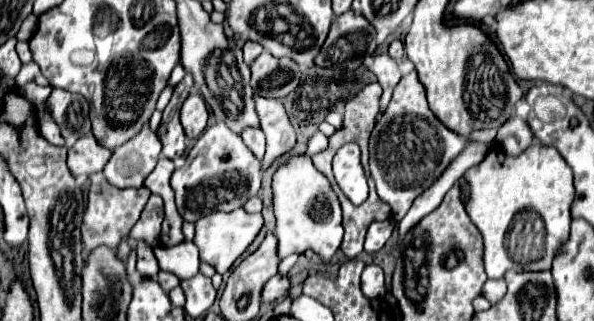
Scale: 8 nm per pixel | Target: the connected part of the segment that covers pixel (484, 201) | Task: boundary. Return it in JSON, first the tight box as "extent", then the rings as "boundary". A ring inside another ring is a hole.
{"extent":[463,143,575,279],"boundary":[[[533,143],[525,153],[519,157],[509,157],[503,153],[499,145],[491,149],[491,153],[475,167],[467,169],[463,179],[471,187],[469,203],[465,205],[467,215],[475,223],[475,227],[481,231],[484,243],[484,269],[489,279],[499,279],[505,275],[505,271],[545,271],[551,269],[553,257],[557,255],[557,247],[569,239],[569,225],[571,225],[571,203],[575,197],[573,187],[573,173],[569,165],[561,159],[561,155],[553,147],[545,147],[541,143]],[[533,211],[543,219],[545,225],[545,239],[543,239],[543,251],[539,259],[533,259],[531,263],[525,263],[525,269],[521,263],[517,263],[511,257],[511,251],[507,247],[509,231],[513,227],[513,221],[519,213]]]}

